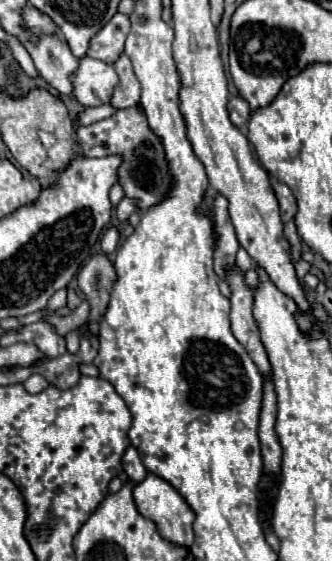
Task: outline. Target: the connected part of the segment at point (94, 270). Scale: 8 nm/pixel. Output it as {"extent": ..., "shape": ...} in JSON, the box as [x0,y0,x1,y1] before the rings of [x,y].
{"extent":[78,253,116,321],"shape":[[[104,253],[94,255],[78,273],[78,285],[92,307],[88,321],[100,321],[100,313],[104,313],[104,305],[108,305],[108,289],[112,289],[114,279],[116,273]]]}

